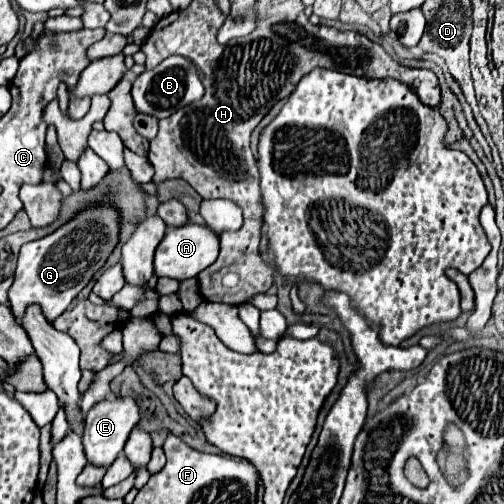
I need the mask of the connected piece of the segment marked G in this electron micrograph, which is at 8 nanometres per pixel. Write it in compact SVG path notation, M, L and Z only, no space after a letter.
M99 206L77 214L53 234L21 246L15 282L9 290L9 308L21 322L25 308L37 304L49 324L67 310L73 298L87 286L93 274L105 264L119 240L119 214L109 206Z

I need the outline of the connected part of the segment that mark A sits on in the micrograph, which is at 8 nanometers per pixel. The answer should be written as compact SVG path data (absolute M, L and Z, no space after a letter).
M187 222L179 228L171 228L165 234L165 238L161 240L161 244L157 246L155 274L183 282L187 278L195 278L199 272L209 268L217 260L217 256L219 256L219 236L215 232L211 232L209 226L199 226L199 224Z

